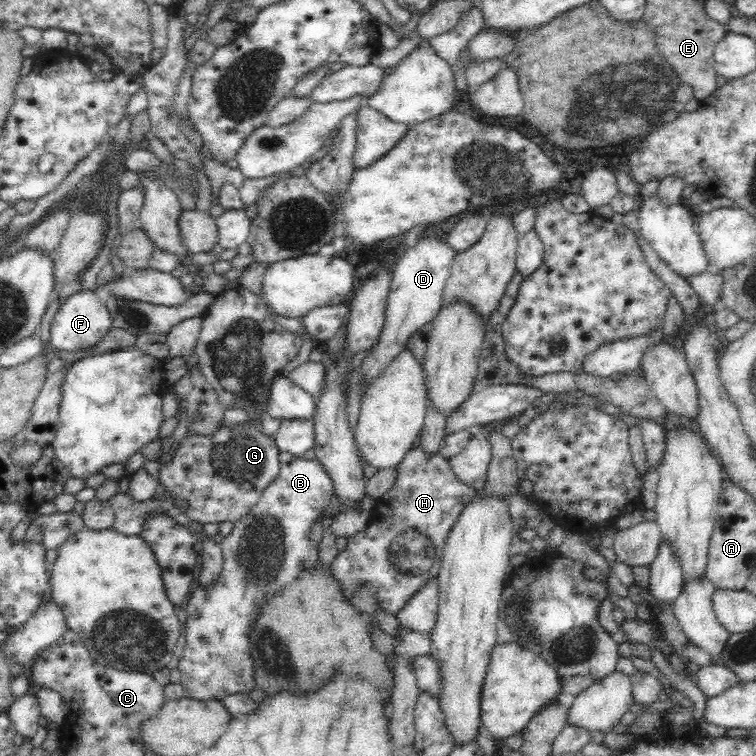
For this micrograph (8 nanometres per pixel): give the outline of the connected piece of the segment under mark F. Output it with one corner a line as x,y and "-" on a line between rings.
82,290
67,296
61,302
60,307
55,313
48,326
50,334
50,344
56,348
57,352
66,351
76,353
93,348
100,341
106,332
112,328
111,316
106,307
102,304
101,294
94,290

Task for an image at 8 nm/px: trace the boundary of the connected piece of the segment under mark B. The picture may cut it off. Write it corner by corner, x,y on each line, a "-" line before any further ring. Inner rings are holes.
294,457
288,462
281,462
278,477
262,491
251,511
234,523
233,530
219,543
223,552
223,566
218,580
208,588
198,587
194,590
184,606
188,616
185,625
186,644
176,666
181,672
181,685
186,697
207,701
235,692
248,693
256,688
248,632
267,596
287,585
303,568
309,569
319,563
317,545
313,547
310,544
307,531
323,517
324,507
330,504
329,498
334,492
330,474
316,457
-
201,638
205,638
206,642
202,643

